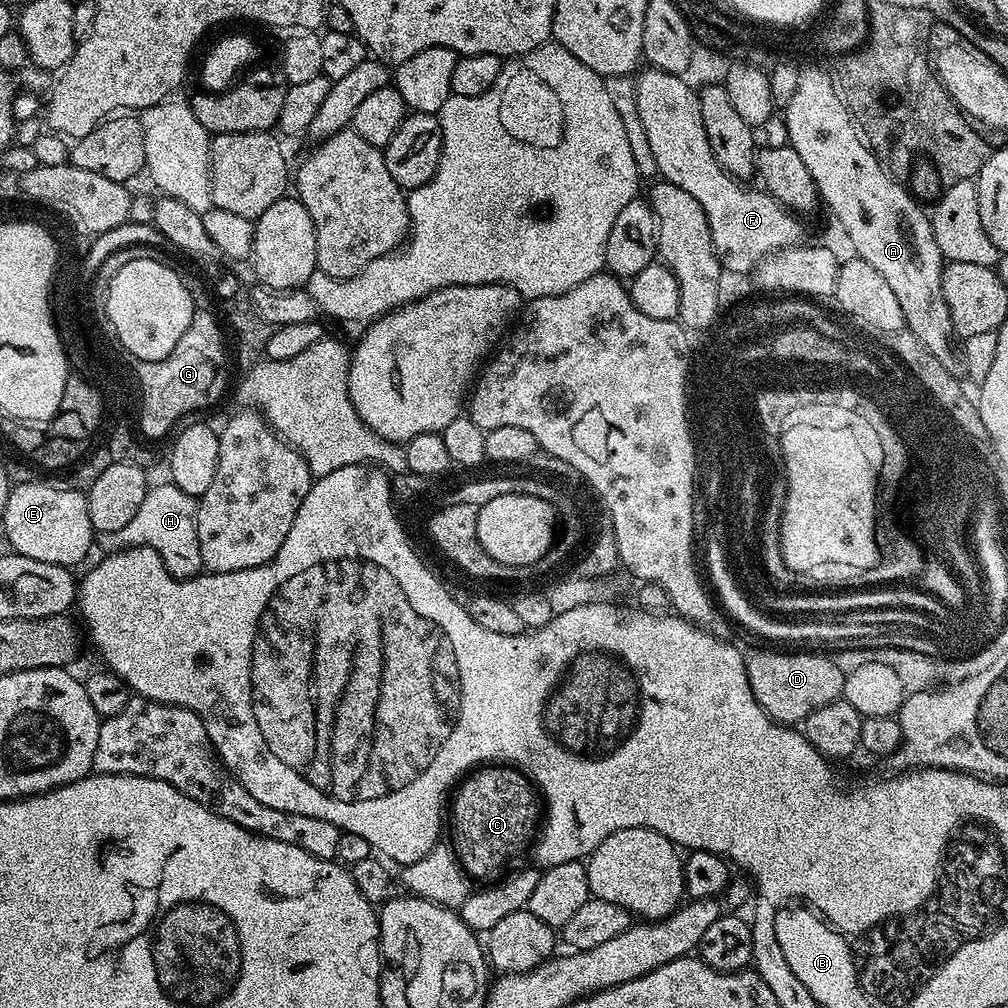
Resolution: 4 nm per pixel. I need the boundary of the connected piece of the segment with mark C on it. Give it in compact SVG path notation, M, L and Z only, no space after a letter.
M496 762L491 766L477 767L471 774L465 775L455 792L451 800L456 859L473 881L491 881L501 875L500 867L507 862L508 856L518 855L528 843L528 847L533 843L542 820L537 789L521 769Z

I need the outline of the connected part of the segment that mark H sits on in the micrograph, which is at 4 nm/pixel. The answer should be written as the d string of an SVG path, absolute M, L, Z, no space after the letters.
M165 482L149 487L146 498L142 498L142 506L138 506L138 514L122 526L122 530L103 533L102 540L108 550L121 548L153 548L162 558L166 570L177 580L191 580L201 575L204 563L202 550L198 546L198 530L196 529L197 497L178 490L178 486Z

